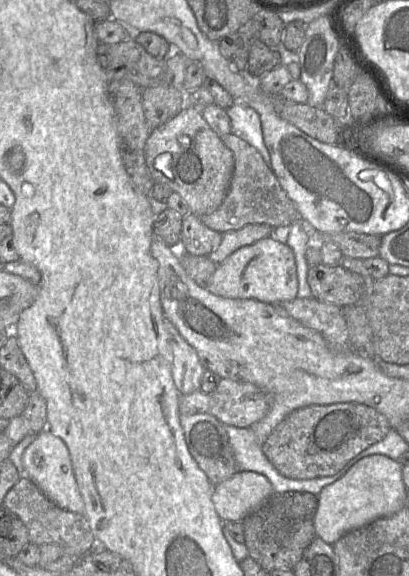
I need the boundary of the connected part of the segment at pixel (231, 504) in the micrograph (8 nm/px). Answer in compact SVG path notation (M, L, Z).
M240 471L214 486L212 501L222 521L242 522L274 495L264 475Z

